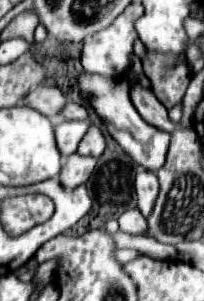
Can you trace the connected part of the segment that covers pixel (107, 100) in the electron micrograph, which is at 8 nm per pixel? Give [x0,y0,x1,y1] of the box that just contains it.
[78,71,170,171]

